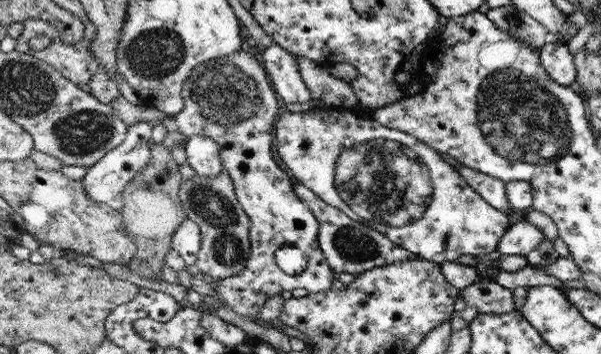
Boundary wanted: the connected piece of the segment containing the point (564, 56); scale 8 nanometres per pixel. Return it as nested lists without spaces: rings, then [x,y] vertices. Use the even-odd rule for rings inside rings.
[[[551,40],[541,48],[539,48],[543,67],[549,72],[550,78],[557,83],[561,83],[563,87],[570,87],[576,81],[576,67],[574,64],[574,55],[569,52],[569,47],[561,41]]]

